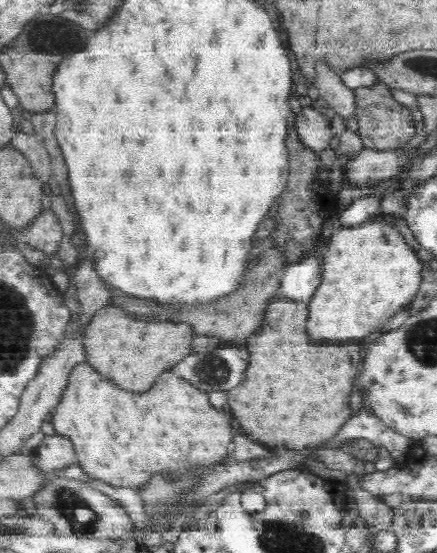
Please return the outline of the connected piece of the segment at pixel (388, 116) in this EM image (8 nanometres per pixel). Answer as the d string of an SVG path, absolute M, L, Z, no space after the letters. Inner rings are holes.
M374 83L372 86L359 87L353 90L355 111L358 120L358 132L363 147L373 150L397 150L414 137L414 119L410 109L404 104L398 103L386 84Z

